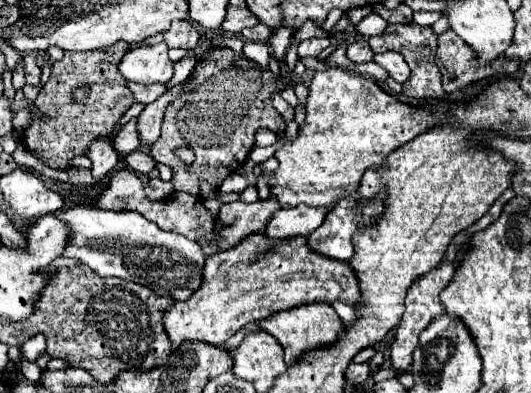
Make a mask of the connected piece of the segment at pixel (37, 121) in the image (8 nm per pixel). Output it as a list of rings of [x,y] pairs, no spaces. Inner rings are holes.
[[[117,42],[101,52],[65,52],[65,58],[53,64],[51,78],[35,100],[31,124],[21,134],[25,148],[33,156],[41,158],[49,168],[69,170],[69,162],[75,156],[87,156],[91,142],[111,136],[115,124],[135,102],[131,90],[125,86],[127,80],[117,70],[119,60],[129,48],[125,42]],[[79,84],[89,86],[89,98],[85,102],[73,102],[73,90],[77,90]]]

